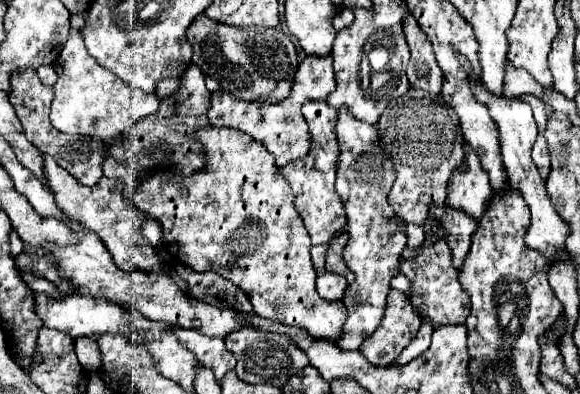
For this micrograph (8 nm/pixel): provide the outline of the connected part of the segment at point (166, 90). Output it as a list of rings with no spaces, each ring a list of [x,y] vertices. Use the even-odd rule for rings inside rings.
[[[179,78],[161,80],[161,84],[157,86],[157,96],[159,96],[159,98],[167,98],[167,96],[173,96],[173,92],[177,92],[177,84],[179,84]]]

